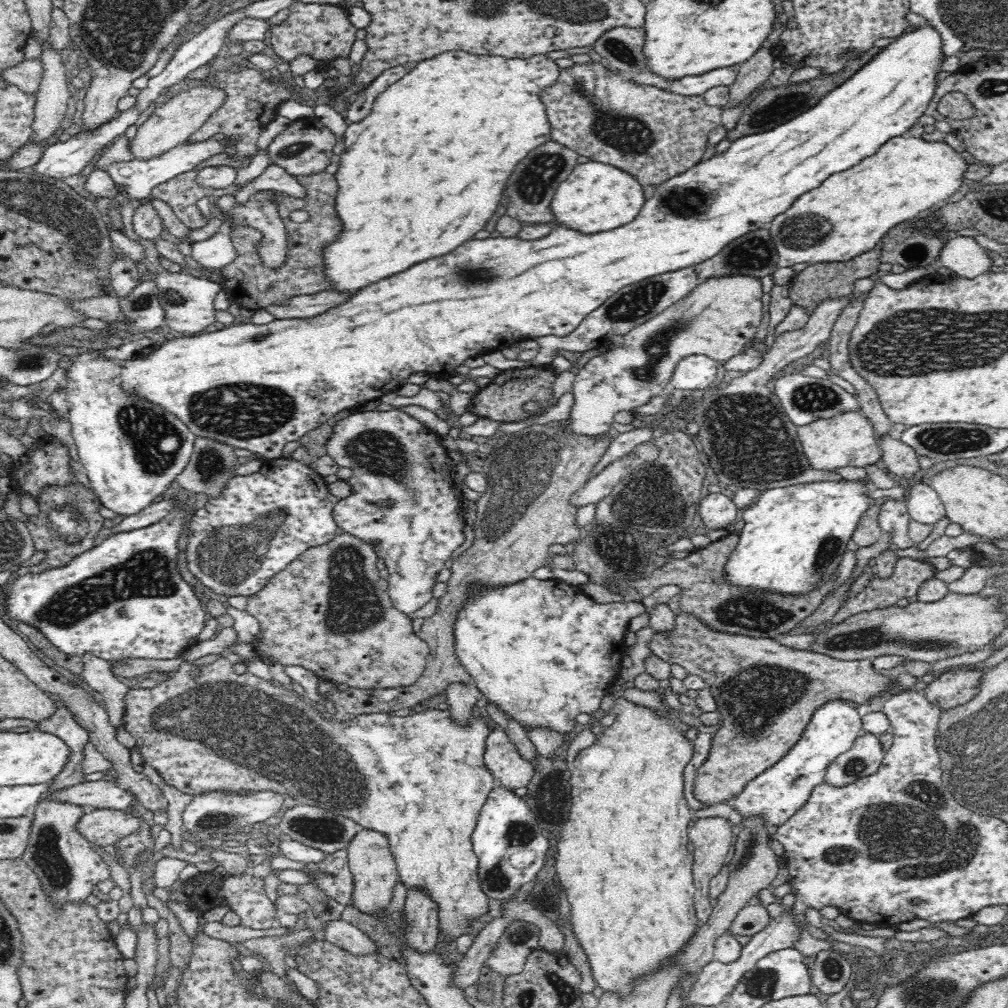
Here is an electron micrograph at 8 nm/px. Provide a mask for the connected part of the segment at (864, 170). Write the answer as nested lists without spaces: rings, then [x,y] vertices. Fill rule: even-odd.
[[[911,135],[892,138],[892,141],[886,142],[886,144],[884,144],[873,156],[866,158],[863,162],[856,164],[856,166],[852,166],[848,171],[828,176],[828,178],[822,182],[821,186],[799,196],[794,204],[790,206],[788,211],[776,216],[774,221],[766,226],[774,241],[779,256],[776,264],[777,268],[783,266],[792,267],[794,264],[800,264],[800,262],[813,262],[817,264],[822,262],[846,262],[865,252],[872,251],[879,246],[881,238],[891,228],[898,226],[898,224],[902,224],[902,222],[912,221],[920,215],[920,212],[930,210],[936,203],[947,200],[952,194],[956,194],[962,185],[963,175],[967,170],[967,164],[969,163],[962,158],[961,154],[952,149],[946,142],[926,142],[926,140],[914,138]]]

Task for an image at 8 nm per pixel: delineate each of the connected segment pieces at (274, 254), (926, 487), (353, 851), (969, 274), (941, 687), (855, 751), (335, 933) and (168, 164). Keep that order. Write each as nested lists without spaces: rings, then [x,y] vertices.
[[[272,190],[257,191],[251,195],[248,202],[244,204],[235,204],[232,210],[219,210],[216,200],[212,201],[212,216],[222,214],[223,220],[230,220],[232,222],[231,228],[234,226],[249,226],[254,230],[261,232],[261,239],[259,240],[259,247],[257,252],[260,253],[261,261],[264,262],[264,266],[271,268],[272,271],[276,271],[276,268],[280,268],[284,262],[286,262],[286,256],[288,256],[288,235],[286,235],[286,225],[280,218],[277,210],[278,200],[276,200],[276,192]]]
[[[908,482],[904,485],[908,493],[902,500],[906,503],[909,515],[916,522],[934,525],[946,516],[945,506],[930,484],[920,482],[920,484],[911,485]]]
[[[361,828],[347,846],[348,864],[353,874],[352,905],[366,914],[387,908],[392,902],[393,890],[399,882],[397,866],[384,833]]]
[[[957,236],[940,250],[940,266],[946,266],[962,278],[972,279],[985,274],[994,266],[988,249],[980,246],[971,236]]]
[[[957,667],[940,675],[928,688],[922,691],[923,696],[934,706],[945,712],[974,699],[979,694],[979,687],[987,670],[978,667]]]
[[[861,733],[848,752],[840,754],[828,766],[824,782],[830,786],[846,786],[874,774],[882,765],[885,751],[878,735]]]
[[[328,920],[324,928],[325,938],[337,947],[347,950],[354,956],[378,953],[378,946],[362,930],[348,921]]]
[[[226,138],[226,143],[220,142],[220,140],[206,140],[206,142],[196,143],[186,142],[180,144],[180,146],[176,146],[176,148],[172,148],[172,150],[168,150],[168,152],[158,158],[114,162],[107,166],[106,170],[112,180],[114,180],[118,192],[124,194],[124,196],[128,195],[133,200],[144,201],[151,195],[151,191],[156,186],[170,181],[184,172],[193,170],[201,163],[208,161],[212,156],[225,154],[226,148],[230,146],[235,148],[237,146],[237,140]]]

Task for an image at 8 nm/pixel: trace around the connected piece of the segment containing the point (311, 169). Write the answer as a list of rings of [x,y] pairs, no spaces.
[[[293,122],[285,130],[279,133],[270,146],[268,146],[268,158],[270,164],[282,167],[286,173],[292,177],[308,177],[309,175],[318,175],[326,171],[333,156],[333,148],[336,146],[337,138],[328,128],[316,128],[312,124],[300,125]]]

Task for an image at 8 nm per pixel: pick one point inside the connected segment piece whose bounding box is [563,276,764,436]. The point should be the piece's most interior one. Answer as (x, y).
(717, 319)

